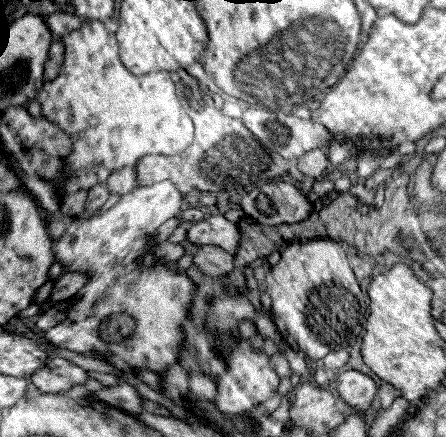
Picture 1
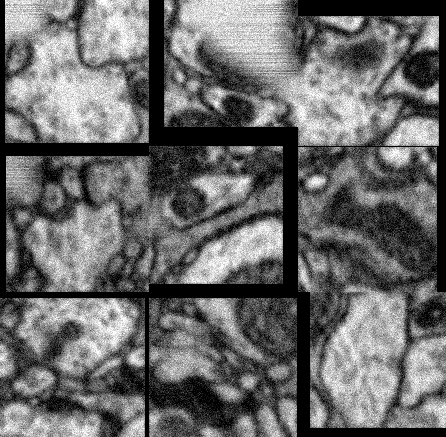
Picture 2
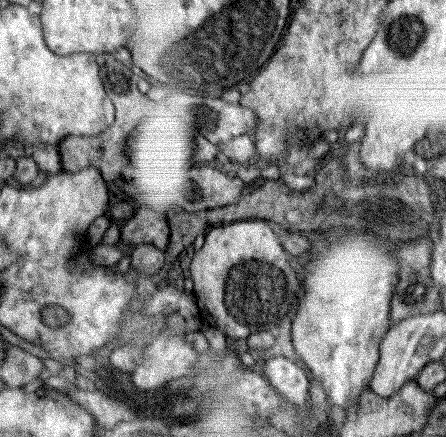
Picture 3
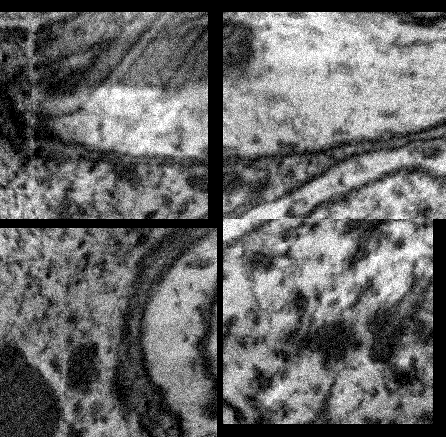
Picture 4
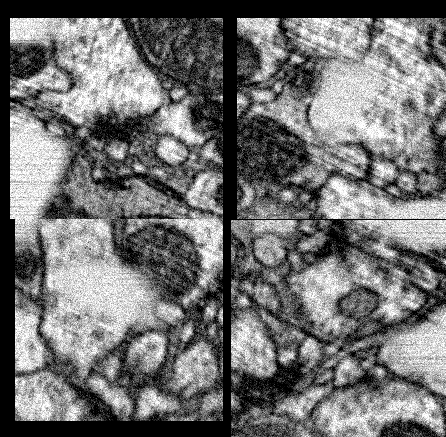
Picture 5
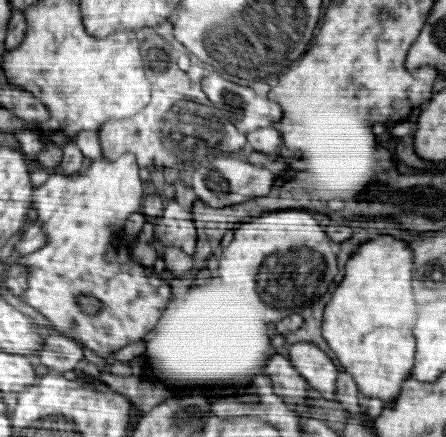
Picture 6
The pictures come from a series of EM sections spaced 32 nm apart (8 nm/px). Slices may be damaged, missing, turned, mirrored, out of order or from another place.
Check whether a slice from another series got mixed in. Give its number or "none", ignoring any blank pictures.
4

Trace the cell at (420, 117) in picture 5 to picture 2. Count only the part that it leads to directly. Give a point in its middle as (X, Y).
(74, 109)

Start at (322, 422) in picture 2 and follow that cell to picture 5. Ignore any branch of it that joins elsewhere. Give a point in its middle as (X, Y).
(146, 352)

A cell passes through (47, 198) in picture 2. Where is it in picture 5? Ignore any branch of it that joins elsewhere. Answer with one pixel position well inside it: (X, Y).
(405, 183)

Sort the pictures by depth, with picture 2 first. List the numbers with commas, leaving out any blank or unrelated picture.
2, 6, 3, 1, 5

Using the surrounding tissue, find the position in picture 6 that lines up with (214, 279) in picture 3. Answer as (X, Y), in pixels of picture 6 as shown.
(244, 273)

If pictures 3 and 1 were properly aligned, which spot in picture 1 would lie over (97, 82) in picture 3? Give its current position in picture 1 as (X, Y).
(174, 99)

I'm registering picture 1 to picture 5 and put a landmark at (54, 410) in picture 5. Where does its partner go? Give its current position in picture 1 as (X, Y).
(440, 430)

